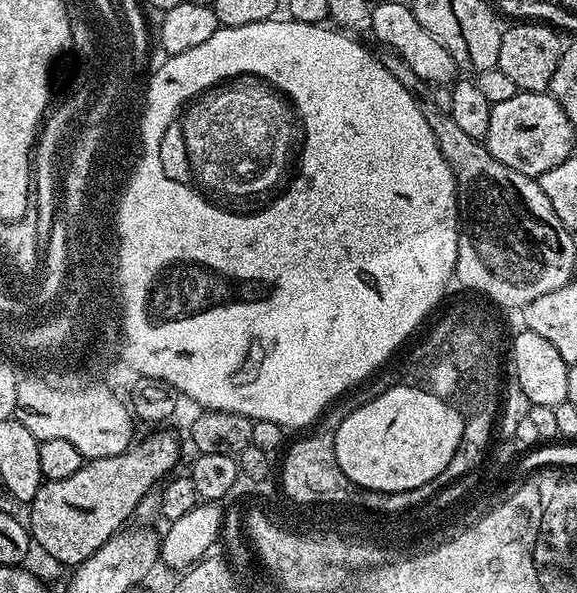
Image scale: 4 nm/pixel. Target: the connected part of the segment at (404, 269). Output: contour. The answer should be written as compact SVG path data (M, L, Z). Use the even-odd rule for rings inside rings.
M270 19L270 20L267 20L267 21L264 21L264 22L263 22L263 23L247 23L247 27L218 27L218 29L217 29L217 30L216 30L216 31L215 31L215 35L211 35L211 39L207 39L207 43L199 43L199 47L191 47L191 51L183 51L183 52L182 52L182 53L180 53L180 54L179 54L179 55L175 55L175 56L174 56L174 57L169 57L169 58L168 58L168 61L167 61L167 63L165 63L165 64L162 64L162 65L161 65L161 67L162 67L162 69L163 69L163 75L159 75L159 77L158 77L158 79L157 79L157 81L156 81L156 82L155 82L155 92L153 92L153 93L151 93L151 94L150 94L150 95L149 95L149 108L150 108L150 111L149 111L149 118L147 118L147 141L146 141L146 145L145 145L145 149L144 149L144 152L143 152L143 159L141 159L141 169L140 169L140 171L139 171L139 172L138 172L138 173L137 173L137 177L136 177L136 178L135 178L135 179L134 179L134 180L132 180L132 186L131 186L131 195L130 195L130 196L128 196L128 197L127 197L127 198L126 198L126 200L127 200L127 203L125 203L125 204L124 204L124 206L122 206L122 213L121 213L121 218L120 218L120 222L121 222L121 229L122 229L122 236L123 236L123 258L122 258L122 261L121 261L121 263L120 263L120 272L121 272L121 278L119 278L119 287L120 287L120 288L121 288L121 297L122 297L122 298L123 298L123 300L124 300L124 301L125 301L125 315L126 315L126 316L125 316L125 330L126 330L126 331L127 331L127 336L126 336L126 337L125 337L125 342L127 342L127 355L128 355L128 357L130 357L130 359L131 359L131 360L133 360L133 362L134 362L134 363L135 363L135 364L136 364L136 366L137 366L137 367L138 367L138 375L139 375L139 377L140 377L140 378L142 378L142 377L150 377L150 378L151 378L151 379L159 379L159 380L160 380L160 381L166 381L166 382L167 382L167 383L169 383L169 384L171 384L171 385L174 385L174 387L175 387L175 388L177 388L177 389L178 389L178 390L179 390L179 392L180 392L180 393L181 393L181 396L182 396L182 398L185 398L185 399L188 399L188 400L189 400L189 397L190 397L190 399L191 399L191 400L193 400L193 401L194 401L194 403L195 403L195 404L197 404L197 405L201 405L201 406L197 406L197 407L200 407L200 408L201 408L201 409L202 409L202 410L206 410L206 409L218 409L218 410L219 410L219 411L235 411L235 412L236 412L236 413L238 413L238 414L239 414L239 415L243 415L243 416L244 416L244 417L250 417L250 418L251 418L251 420L252 420L252 421L270 421L270 422L271 422L271 423L279 423L279 424L280 424L280 425L284 425L284 426L285 426L285 428L286 428L286 430L289 430L289 431L293 431L293 429L301 429L301 428L303 428L303 427L304 427L304 425L309 425L309 424L311 424L311 423L312 423L312 421L313 421L313 420L315 420L315 422L316 422L316 421L317 421L317 420L318 420L318 418L320 418L320 417L321 417L321 416L322 416L322 414L324 414L324 413L325 413L325 412L326 412L326 410L328 410L328 409L329 409L329 408L330 408L330 406L332 406L332 405L333 405L333 404L334 404L334 402L336 402L336 401L337 401L337 400L338 400L338 399L341 399L341 398L344 398L344 397L345 397L345 396L346 396L346 394L348 394L348 393L349 393L349 392L350 392L350 390L352 390L352 389L353 389L353 388L351 388L351 387L352 387L352 385L355 385L355 386L354 386L354 387L357 387L357 386L360 386L360 385L361 385L361 384L362 384L362 382L361 382L361 383L360 383L360 381L361 381L361 380L363 380L363 379L364 379L364 377L365 377L365 376L367 376L367 377L366 377L366 378L368 378L368 377L369 377L369 376L370 376L370 375L373 375L373 374L376 374L376 373L377 373L377 372L378 372L378 370L380 370L380 369L381 369L381 368L382 368L382 366L381 366L381 367L380 367L380 365L381 365L381 364L383 364L383 363L384 363L384 361L385 361L385 360L387 360L387 359L388 359L388 357L389 357L389 356L391 356L391 355L392 355L392 353L393 353L393 352L395 352L395 351L396 351L396 349L397 349L397 348L399 348L399 347L400 347L400 345L401 345L401 344L403 344L403 343L404 343L404 341L405 341L405 340L407 340L407 339L408 339L408 337L409 337L409 336L411 336L411 335L412 335L412 333L413 333L413 332L415 332L415 331L416 331L416 329L417 329L417 328L419 328L419 327L420 327L420 325L421 325L421 324L423 324L423 323L424 323L424 321L425 321L425 316L427 316L427 315L428 315L428 313L429 313L429 312L431 312L431 311L432 311L432 309L433 309L433 308L435 308L435 307L436 307L436 305L437 305L437 304L439 304L439 303L440 303L440 301L441 301L441 296L443 296L443 295L444 295L444 293L445 293L445 288L447 288L447 287L448 287L448 285L449 285L449 281L450 281L450 285L451 285L451 282L452 282L452 281L453 281L453 280L454 280L454 277L455 277L455 263L456 263L456 262L457 262L457 248L458 248L458 247L459 247L459 231L460 231L460 230L461 230L461 226L460 226L460 224L459 224L459 222L458 222L458 220L457 220L457 184L456 184L456 183L455 183L455 175L454 175L454 174L453 174L453 172L452 172L452 171L451 171L451 167L450 167L450 166L449 166L449 164L448 164L448 163L447 163L447 159L443 159L443 151L439 151L439 143L435 143L435 135L431 135L431 127L427 127L427 119L423 119L423 111L422 111L422 110L421 110L421 107L420 107L420 104L419 104L419 101L418 101L418 98L417 98L417 97L416 97L416 96L415 96L415 97L414 97L414 98L413 98L413 97L412 97L412 95L411 95L411 94L409 94L409 89L408 89L408 87L407 87L407 86L405 86L405 85L401 85L401 81L400 81L400 79L399 79L399 78L397 78L397 77L396 77L396 75L395 75L395 74L393 74L393 73L396 73L396 72L394 72L394 70L393 70L393 69L392 69L392 68L390 68L390 66L387 66L387 65L385 65L385 64L384 64L384 62L383 62L383 61L382 61L382 58L381 58L381 57L380 57L380 56L377 56L377 55L376 55L376 57L372 57L372 55L371 55L371 54L369 54L369 53L368 53L368 51L367 51L367 50L365 50L365 49L364 49L364 47L363 47L363 46L361 46L361 45L360 45L360 43L359 43L359 42L357 42L357 41L360 41L360 40L357 40L357 39L354 39L354 38L353 38L353 37L352 37L352 36L349 36L349 35L346 35L346 34L345 34L345 33L344 33L344 32L341 32L341 31L338 31L338 30L337 30L337 29L336 29L336 28L333 28L333 27L326 27L326 26L325 26L325 25L324 25L324 24L319 24L319 25L308 25L308 24L307 24L307 23L299 23L299 22L298 22L298 21L294 21L294 20L292 20L292 19L284 19L284 20L285 20L285 21L277 21L277 20L278 20L278 19ZM209 197L237 197L237 205L238 205L238 207L239 207L239 208L241 208L241 209L261 209L261 210L259 210L259 211L258 211L258 213L228 213L228 211L227 211L227 210L225 210L225 209L220 209L220 207L219 207L219 206L217 206L217 205L212 205L212 203L211 203L211 202L209 202Z

